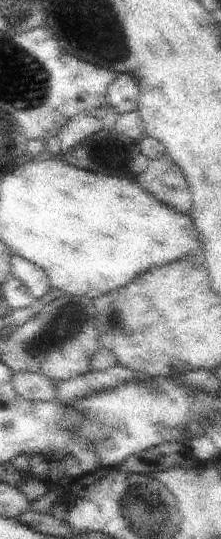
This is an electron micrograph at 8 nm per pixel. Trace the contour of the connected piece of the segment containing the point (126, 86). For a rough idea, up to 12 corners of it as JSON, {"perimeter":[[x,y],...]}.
{"perimeter":[[119,74],[108,89],[117,115],[138,109],[140,89],[131,74]]}

